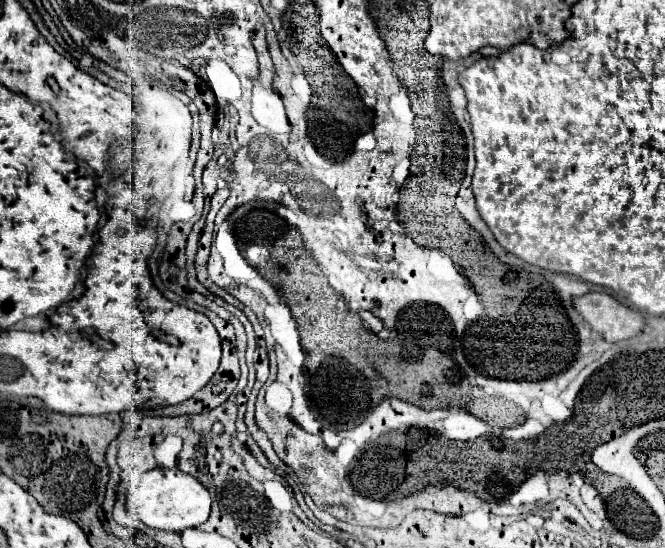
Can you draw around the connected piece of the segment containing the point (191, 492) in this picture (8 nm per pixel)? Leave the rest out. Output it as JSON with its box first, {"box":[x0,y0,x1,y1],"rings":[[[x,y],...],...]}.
{"box":[138,468,212,532],"rings":[[[154,468],[146,472],[140,480],[140,500],[138,500],[138,516],[140,520],[158,530],[172,530],[172,532],[182,532],[186,528],[196,528],[204,524],[210,516],[210,506],[212,506],[212,496],[208,488],[194,478],[192,474],[186,474],[178,468],[168,470],[168,468]]]}

